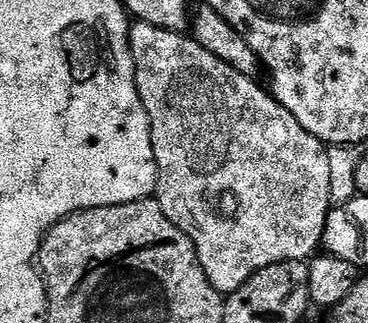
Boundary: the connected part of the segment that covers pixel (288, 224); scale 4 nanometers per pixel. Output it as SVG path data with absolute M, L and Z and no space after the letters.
M133 22L128 28L128 40L132 50L132 60L136 66L136 84L138 85L138 97L142 97L142 105L148 114L150 121L150 137L154 149L154 161L156 162L156 190L154 197L162 205L162 213L190 237L194 249L198 253L198 261L214 289L221 295L227 297L233 295L254 273L266 269L275 263L282 261L294 261L303 259L305 261L317 254L318 248L324 241L324 226L328 220L328 212L334 204L331 199L330 187L330 157L329 148L318 137L306 133L302 125L294 116L280 104L277 99L267 90L264 91L256 84L257 80L251 75L238 73L226 61L218 61L214 53L202 49L191 34L178 31L167 31L158 29L149 23Z

